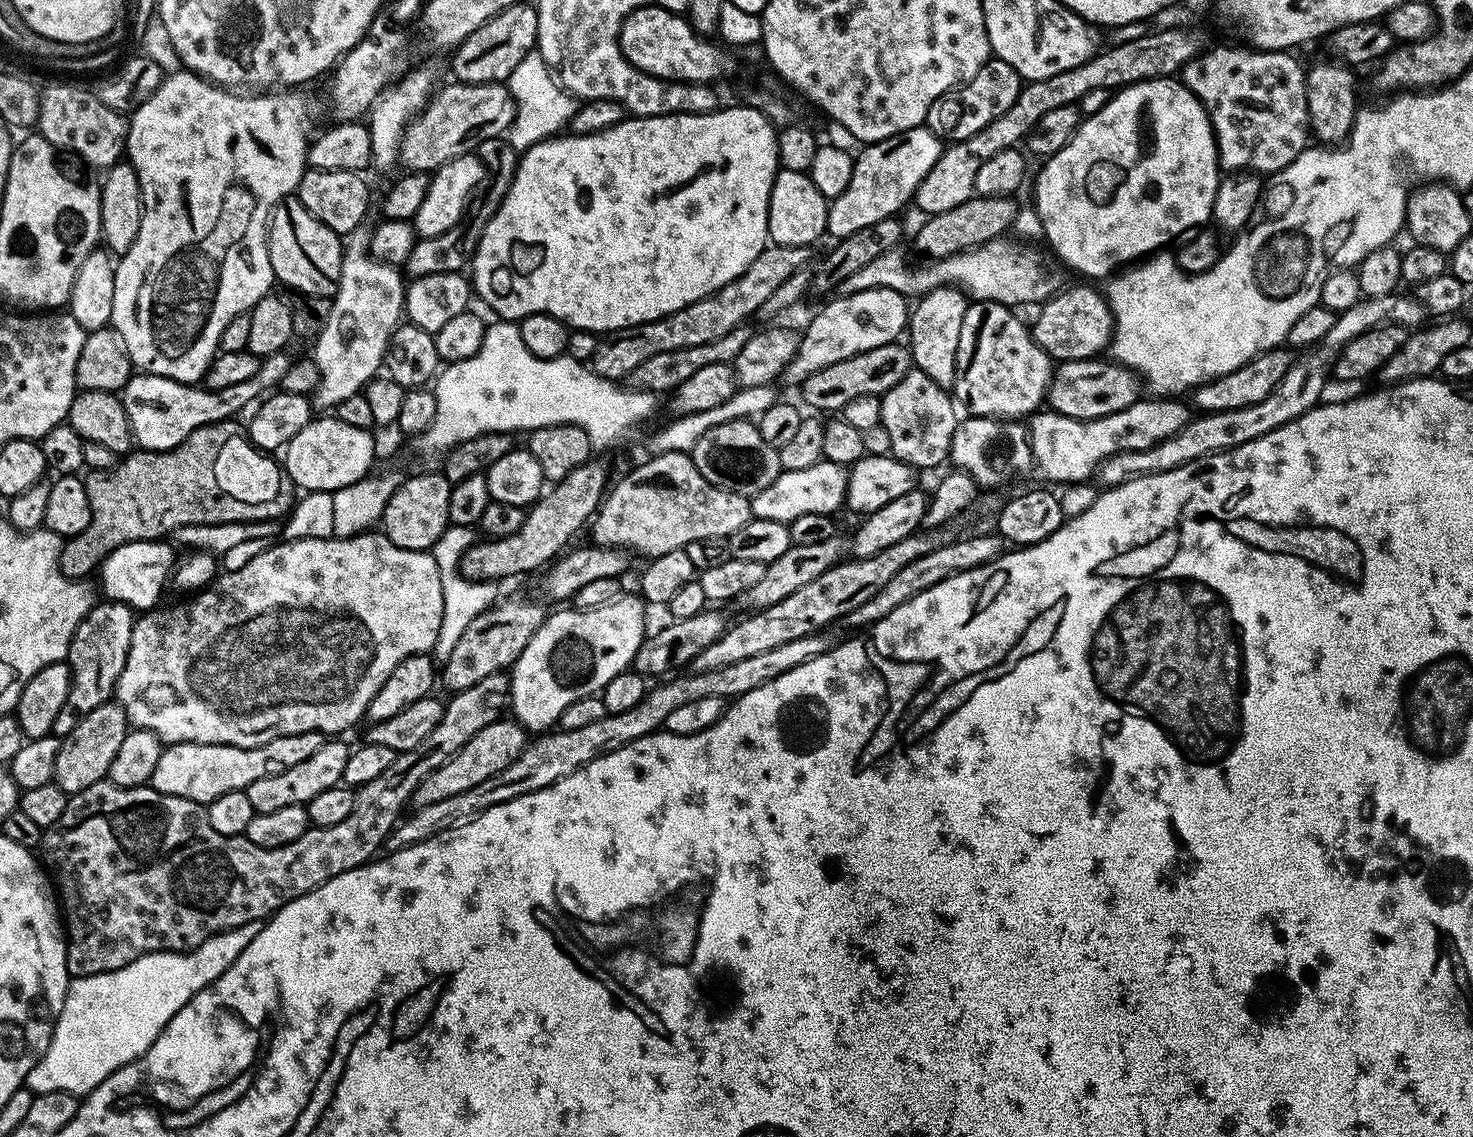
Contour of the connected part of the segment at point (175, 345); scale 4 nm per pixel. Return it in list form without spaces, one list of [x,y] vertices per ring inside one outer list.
[[[179,70],[173,74],[165,75],[164,81],[158,86],[158,90],[150,98],[146,98],[146,102],[142,102],[142,106],[138,106],[136,111],[131,113],[128,120],[128,142],[126,145],[127,163],[134,166],[134,170],[140,179],[140,197],[144,199],[144,213],[142,214],[142,222],[138,226],[138,238],[134,238],[134,246],[130,246],[128,253],[119,257],[116,264],[116,273],[114,274],[114,310],[110,321],[111,327],[118,330],[118,334],[122,334],[122,342],[128,351],[128,357],[132,360],[133,365],[141,373],[149,372],[155,376],[165,376],[171,380],[177,380],[183,384],[199,385],[201,381],[207,377],[208,368],[212,365],[212,361],[216,359],[220,352],[220,335],[222,330],[226,330],[226,326],[230,326],[230,322],[238,314],[248,312],[256,305],[263,296],[269,295],[271,284],[274,284],[272,267],[270,266],[270,258],[268,257],[268,221],[272,214],[272,207],[285,196],[293,195],[300,187],[300,180],[304,177],[306,165],[308,162],[308,145],[310,143],[310,135],[308,131],[312,128],[312,108],[308,105],[308,100],[303,96],[300,90],[272,90],[267,94],[248,94],[252,96],[236,96],[235,91],[229,90],[219,84],[213,84],[204,79],[202,76],[196,75],[195,72],[187,70]]]

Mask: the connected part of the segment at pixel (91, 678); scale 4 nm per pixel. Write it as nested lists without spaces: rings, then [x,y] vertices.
[[[104,600],[93,603],[91,610],[82,618],[78,630],[74,630],[74,638],[70,642],[68,669],[72,671],[70,694],[66,694],[66,702],[58,718],[54,718],[51,735],[63,738],[86,718],[98,706],[109,703],[113,699],[116,683],[126,666],[126,654],[130,650],[132,625],[134,623],[133,609],[117,600]]]

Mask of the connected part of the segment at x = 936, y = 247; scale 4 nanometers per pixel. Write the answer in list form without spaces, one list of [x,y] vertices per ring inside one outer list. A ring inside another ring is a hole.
[[[972,195],[969,200],[962,202],[962,206],[954,206],[954,210],[946,210],[946,214],[929,216],[924,225],[916,232],[916,248],[929,261],[940,260],[943,256],[952,256],[955,252],[968,252],[977,248],[979,244],[989,244],[991,240],[999,240],[1004,232],[1016,220],[1020,208],[1015,204],[1012,196],[978,196]]]

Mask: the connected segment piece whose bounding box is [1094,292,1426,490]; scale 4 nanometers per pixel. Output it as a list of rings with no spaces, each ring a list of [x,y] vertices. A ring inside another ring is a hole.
[[[1391,292],[1390,294],[1386,294],[1382,298],[1374,298],[1373,296],[1366,296],[1361,298],[1358,302],[1354,302],[1354,306],[1350,306],[1350,310],[1346,310],[1345,312],[1339,313],[1336,317],[1336,321],[1334,322],[1334,327],[1326,333],[1326,338],[1322,338],[1320,343],[1315,345],[1314,350],[1308,350],[1303,353],[1304,356],[1293,361],[1293,364],[1286,372],[1284,377],[1282,378],[1282,382],[1278,382],[1274,386],[1274,390],[1270,390],[1270,394],[1266,394],[1266,398],[1262,398],[1262,402],[1254,402],[1254,406],[1246,406],[1245,408],[1231,408],[1230,410],[1222,410],[1221,412],[1206,412],[1203,414],[1196,414],[1189,419],[1188,424],[1186,426],[1182,426],[1182,430],[1178,430],[1176,434],[1171,436],[1170,438],[1166,438],[1162,442],[1158,442],[1154,446],[1150,446],[1146,450],[1134,450],[1133,452],[1119,452],[1118,454],[1114,454],[1113,456],[1107,456],[1105,460],[1102,461],[1096,467],[1096,473],[1094,475],[1094,480],[1097,485],[1101,489],[1107,490],[1110,488],[1117,488],[1120,484],[1126,483],[1128,480],[1133,480],[1134,478],[1138,478],[1139,476],[1149,476],[1150,474],[1162,474],[1166,470],[1174,470],[1178,466],[1182,466],[1186,462],[1190,462],[1191,460],[1197,460],[1198,458],[1202,458],[1203,456],[1211,456],[1213,452],[1230,452],[1232,449],[1237,448],[1238,446],[1242,446],[1246,442],[1254,442],[1254,438],[1262,438],[1262,434],[1270,434],[1270,430],[1274,430],[1278,426],[1282,426],[1286,422],[1290,422],[1294,418],[1298,418],[1302,414],[1306,414],[1311,410],[1311,408],[1315,408],[1317,404],[1321,403],[1322,397],[1320,396],[1324,392],[1324,387],[1328,384],[1328,376],[1330,380],[1330,373],[1333,371],[1334,365],[1336,363],[1336,357],[1339,356],[1340,351],[1348,345],[1354,338],[1358,338],[1358,334],[1366,334],[1366,330],[1374,330],[1375,328],[1382,327],[1383,324],[1397,324],[1398,326],[1402,326],[1403,328],[1409,330],[1415,330],[1417,328],[1423,328],[1426,324],[1426,313],[1423,306],[1420,305],[1416,301],[1415,295],[1408,294],[1408,296],[1400,296],[1401,294],[1397,294],[1396,292]]]

